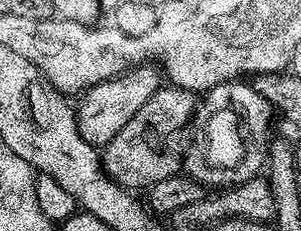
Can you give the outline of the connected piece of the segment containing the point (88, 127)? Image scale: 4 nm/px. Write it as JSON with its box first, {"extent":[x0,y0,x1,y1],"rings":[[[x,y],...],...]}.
{"extent":[74,66,162,146],"rings":[[[136,66],[112,80],[84,89],[78,100],[80,105],[75,105],[74,113],[77,130],[86,142],[95,146],[108,144],[118,134],[118,130],[146,105],[147,99],[162,87],[161,73],[155,68],[156,73],[150,67],[152,66]]]}

